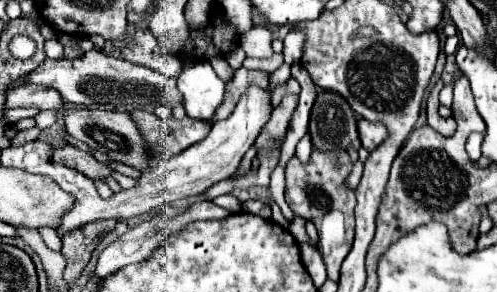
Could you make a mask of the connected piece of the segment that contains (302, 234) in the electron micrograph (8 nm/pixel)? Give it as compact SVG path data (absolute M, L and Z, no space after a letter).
M294 216L294 218L290 220L288 230L294 234L294 238L296 238L300 244L302 244L302 242L308 242L308 234L306 234L306 220L304 220L304 218Z

